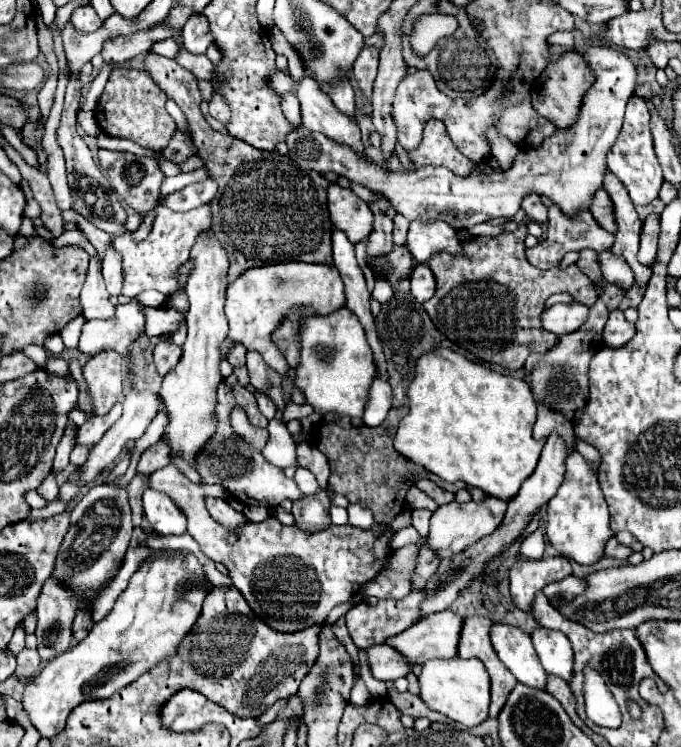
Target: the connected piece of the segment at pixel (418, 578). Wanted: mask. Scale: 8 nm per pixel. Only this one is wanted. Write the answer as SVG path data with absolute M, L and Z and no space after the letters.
M421 545L419 555L417 555L417 565L415 565L415 573L411 575L411 585L413 589L421 589L425 587L427 579L435 573L439 561L437 561L437 553L433 553L433 549L429 549L429 545Z

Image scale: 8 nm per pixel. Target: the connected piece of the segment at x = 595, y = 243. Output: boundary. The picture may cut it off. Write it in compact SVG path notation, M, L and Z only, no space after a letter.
M551 205L549 207L549 231L547 231L547 239L543 243L537 243L535 247L527 249L527 259L537 269L551 269L551 267L557 267L561 263L565 253L581 251L585 247L591 247L595 251L611 249L613 247L613 235L605 233L605 229L601 229L597 225L597 221L593 221L593 215L589 211L579 213L577 217L567 217L565 213L561 213L561 209L557 205Z

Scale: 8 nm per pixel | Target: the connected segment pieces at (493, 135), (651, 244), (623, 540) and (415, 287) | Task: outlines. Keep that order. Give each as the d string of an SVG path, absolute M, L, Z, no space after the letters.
M489 127L485 135L487 135L487 141L491 145L491 153L499 159L499 163L505 169L509 169L511 167L511 147L513 147L513 143L507 137L501 137L501 133L497 133L497 129L493 129L493 127Z
M651 215L647 217L645 225L643 225L643 233L641 233L641 247L639 247L639 261L647 267L653 265L655 255L657 255L657 239L659 239L659 217Z
M621 531L621 533L617 533L615 535L617 537L617 541L621 543L621 545L627 545L627 547L631 547L633 551L643 551L643 545L631 535L631 533L627 533L627 531Z
M417 265L411 273L411 293L413 297L423 303L433 297L435 293L435 275L429 265Z

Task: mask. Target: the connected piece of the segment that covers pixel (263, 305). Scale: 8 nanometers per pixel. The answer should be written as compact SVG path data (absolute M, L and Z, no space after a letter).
M273 263L247 269L227 287L225 315L229 321L229 335L225 339L225 345L221 345L221 357L227 359L237 343L241 343L247 351L257 351L271 369L283 375L283 392L287 405L291 403L292 382L287 377L290 367L279 347L271 339L273 331L295 309L299 311L299 323L303 323L307 317L329 315L343 305L345 305L343 281L335 267L311 263Z

